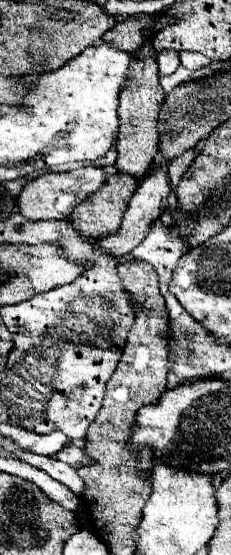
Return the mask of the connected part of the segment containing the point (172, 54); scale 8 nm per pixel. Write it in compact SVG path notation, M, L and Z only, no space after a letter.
M161 50L157 54L157 62L159 62L159 74L173 74L181 64L179 52L177 50Z

